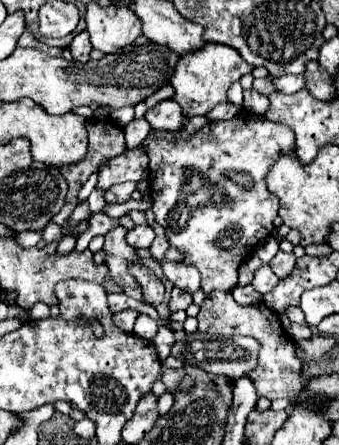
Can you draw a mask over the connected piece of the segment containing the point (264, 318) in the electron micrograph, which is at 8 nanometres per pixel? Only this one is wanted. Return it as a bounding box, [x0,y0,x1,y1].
[197,291,301,399]

